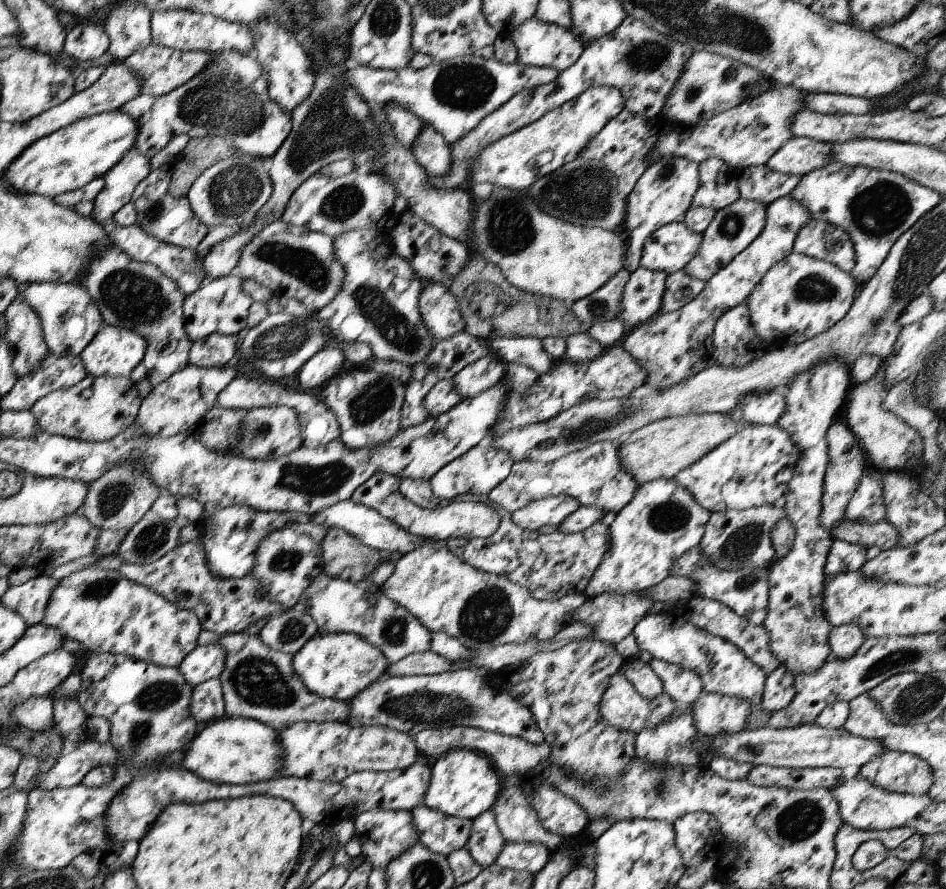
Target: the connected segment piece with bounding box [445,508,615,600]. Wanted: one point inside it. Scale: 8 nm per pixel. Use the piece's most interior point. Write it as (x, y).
(551, 566)

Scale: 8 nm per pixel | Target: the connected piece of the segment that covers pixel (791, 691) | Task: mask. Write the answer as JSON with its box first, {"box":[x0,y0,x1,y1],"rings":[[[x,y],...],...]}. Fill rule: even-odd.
{"box":[760,664,796,712],"rings":[[[780,664],[774,672],[767,675],[760,708],[778,712],[786,709],[794,696],[796,696],[794,677],[784,664]]]}

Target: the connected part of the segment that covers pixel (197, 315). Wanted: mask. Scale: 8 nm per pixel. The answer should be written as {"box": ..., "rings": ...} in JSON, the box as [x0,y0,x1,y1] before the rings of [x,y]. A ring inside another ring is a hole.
{"box":[183,272,252,343],"rings":[[[233,272],[226,277],[215,278],[204,283],[201,288],[190,295],[186,295],[183,301],[184,334],[191,343],[202,342],[210,334],[222,334],[222,336],[241,335],[242,330],[247,329],[247,319],[252,298],[243,290],[243,279],[238,272]]]}

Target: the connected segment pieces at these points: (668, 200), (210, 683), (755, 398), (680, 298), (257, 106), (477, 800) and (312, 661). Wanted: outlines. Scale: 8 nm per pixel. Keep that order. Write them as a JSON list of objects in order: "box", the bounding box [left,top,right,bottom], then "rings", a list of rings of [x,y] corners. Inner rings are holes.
[{"box":[622,157,700,272],"rings":[[[683,157],[658,159],[642,174],[626,199],[624,231],[627,238],[622,269],[634,272],[640,267],[642,246],[653,233],[666,224],[681,221],[690,209],[700,187],[699,164]]]},{"box":[190,678,224,726],"rings":[[[219,678],[208,680],[193,688],[190,714],[199,726],[224,718],[223,692]]]},{"box":[739,387,786,425],"rings":[[[778,387],[772,392],[744,396],[739,407],[743,417],[750,425],[774,425],[786,410],[784,388]]]},{"box":[661,269,706,313],"rings":[[[683,269],[667,276],[661,313],[677,312],[706,288],[706,281],[688,276]]]},{"box":[121,50,292,160],"rings":[[[234,50],[212,53],[212,62],[173,92],[163,96],[141,94],[121,110],[136,118],[138,138],[135,148],[149,159],[175,136],[187,134],[190,139],[224,137],[241,153],[269,160],[292,129],[291,114],[270,99],[260,62],[253,54]]]},{"box":[423,749,502,820],"rings":[[[453,749],[431,762],[430,783],[423,805],[447,816],[473,820],[492,809],[502,790],[502,776],[486,757],[467,749]]]},{"box":[293,633,389,702],"rings":[[[334,633],[308,640],[293,656],[293,670],[309,692],[322,698],[350,702],[356,694],[387,676],[389,661],[380,648],[353,633]]]}]

